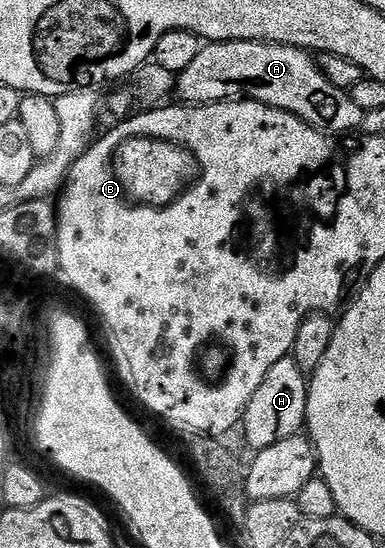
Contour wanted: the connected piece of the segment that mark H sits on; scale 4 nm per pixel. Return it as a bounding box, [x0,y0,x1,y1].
[242,358,308,452]

